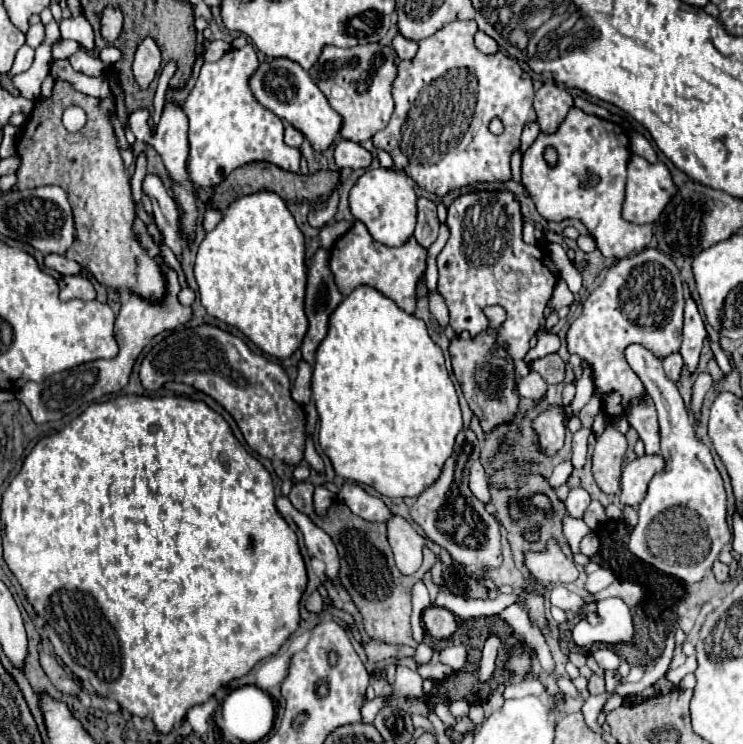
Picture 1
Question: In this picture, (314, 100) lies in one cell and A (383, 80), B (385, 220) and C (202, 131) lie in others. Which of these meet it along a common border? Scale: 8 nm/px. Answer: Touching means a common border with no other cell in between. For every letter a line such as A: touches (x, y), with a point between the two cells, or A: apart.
A: touches (328, 102)
B: apart
C: touches (258, 100)

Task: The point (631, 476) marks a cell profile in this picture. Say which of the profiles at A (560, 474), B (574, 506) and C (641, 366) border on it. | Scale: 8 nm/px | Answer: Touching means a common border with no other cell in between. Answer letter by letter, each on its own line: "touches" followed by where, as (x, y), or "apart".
A: apart
B: apart
C: touches (654, 475)

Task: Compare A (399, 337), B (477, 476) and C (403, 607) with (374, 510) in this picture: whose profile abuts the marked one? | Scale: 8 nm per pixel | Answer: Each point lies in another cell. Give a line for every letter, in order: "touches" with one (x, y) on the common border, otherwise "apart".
A: touches (355, 482)
B: apart
C: touches (357, 513)

